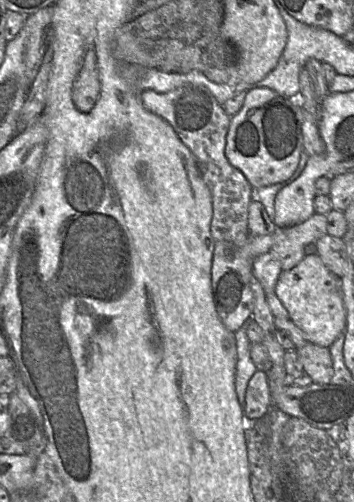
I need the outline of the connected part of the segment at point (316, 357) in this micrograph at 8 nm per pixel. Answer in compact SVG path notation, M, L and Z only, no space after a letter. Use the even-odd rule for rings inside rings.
M307 343L296 349L296 352L304 372L311 377L313 383L329 384L331 382L334 369L329 348Z

